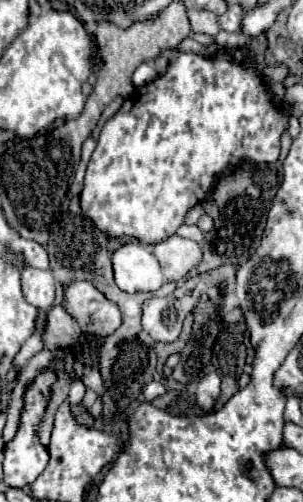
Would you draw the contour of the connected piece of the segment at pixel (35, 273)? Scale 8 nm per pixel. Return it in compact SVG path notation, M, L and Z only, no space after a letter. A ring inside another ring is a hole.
M19 267L21 271L21 287L27 303L37 309L49 309L55 301L55 281L51 271L35 269L35 267Z

